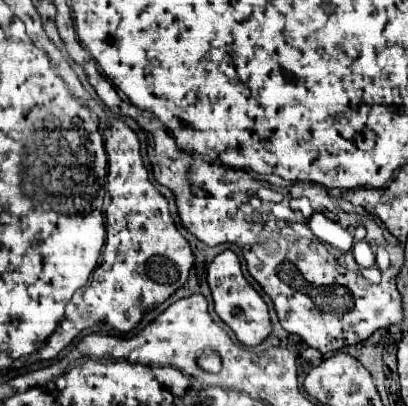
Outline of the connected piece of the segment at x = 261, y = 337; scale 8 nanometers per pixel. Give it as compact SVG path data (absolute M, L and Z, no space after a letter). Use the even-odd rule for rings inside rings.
M223 251L213 259L213 263L207 269L207 283L209 283L211 293L213 293L215 313L219 315L219 319L223 323L227 323L231 327L231 331L235 333L235 337L243 345L255 347L255 345L263 343L269 337L273 325L271 325L271 319L269 319L267 303L243 277L241 263L239 263L239 259L233 251Z

